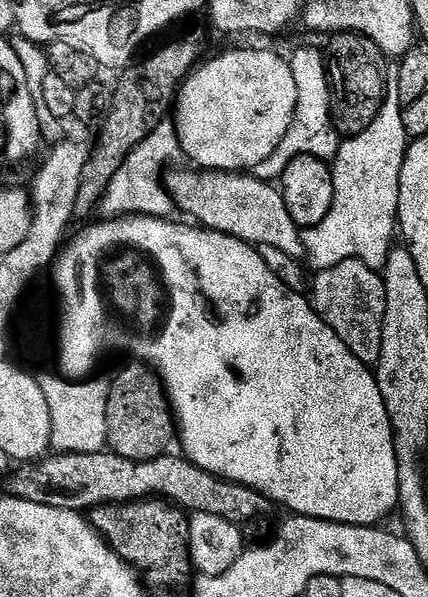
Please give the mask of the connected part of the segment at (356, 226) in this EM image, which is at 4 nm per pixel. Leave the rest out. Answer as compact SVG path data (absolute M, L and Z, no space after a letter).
M298 49L294 54L289 54L288 60L292 67L292 79L296 79L296 111L292 127L288 127L288 135L282 140L280 147L276 147L276 151L268 155L264 163L252 170L253 176L261 179L281 178L286 165L301 156L319 157L327 163L332 162L332 211L328 211L328 215L324 215L324 219L316 227L303 232L305 260L308 265L310 261L309 268L314 268L314 271L336 267L336 263L345 261L359 261L381 271L386 266L386 256L396 241L400 171L404 167L408 148L402 118L404 103L400 99L400 91L397 87L387 88L386 99L376 119L372 119L371 125L364 127L364 131L360 131L355 137L345 138L338 149L340 134L334 128L330 114L332 94L323 50Z

